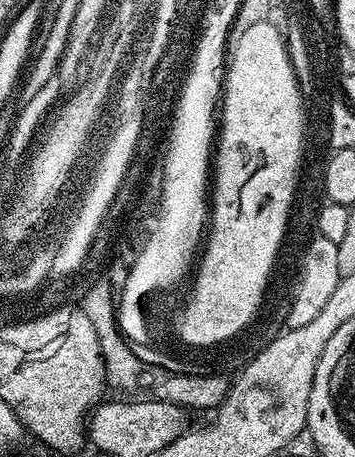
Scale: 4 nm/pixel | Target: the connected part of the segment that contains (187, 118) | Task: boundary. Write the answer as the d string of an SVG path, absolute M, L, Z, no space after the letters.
M217 47L217 53L199 54L196 64L187 68L187 74L175 99L177 112L171 117L171 123L176 130L173 131L172 151L169 153L166 167L164 207L161 208L161 217L153 227L152 238L149 239L144 254L138 254L130 262L133 264L123 279L129 285L129 291L120 288L119 300L124 307L116 308L120 332L133 345L148 344L145 323L139 309L142 296L152 288L171 283L180 284L184 280L189 262L190 267L194 262L207 231L207 188L211 183L215 116L223 95L223 72L227 66L226 59L221 57L220 53L221 47Z

